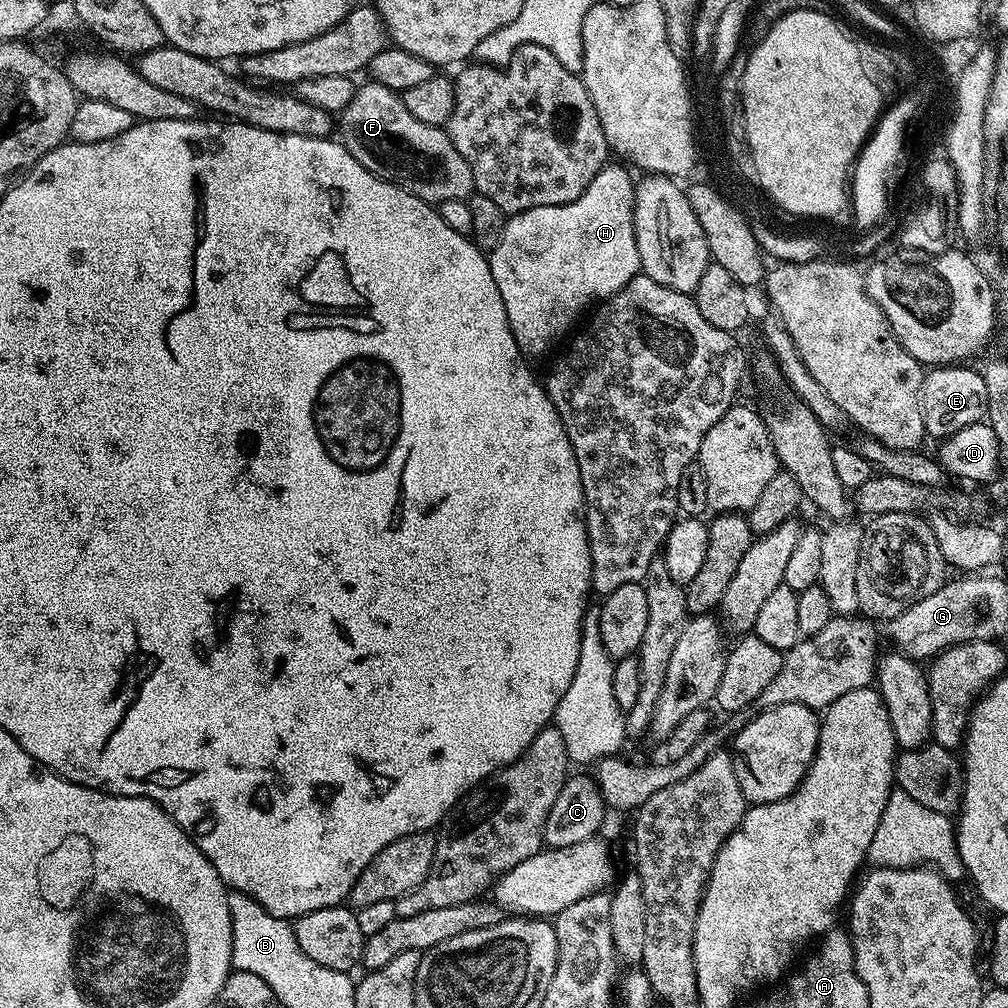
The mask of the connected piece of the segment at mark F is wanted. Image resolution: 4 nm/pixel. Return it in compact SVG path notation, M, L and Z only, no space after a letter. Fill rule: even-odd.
M365 82L357 87L350 106L338 113L338 140L366 170L397 184L427 204L439 206L451 200L468 200L476 192L470 166L466 158L454 150L447 131L418 122L418 118L406 110L403 95L381 84Z

